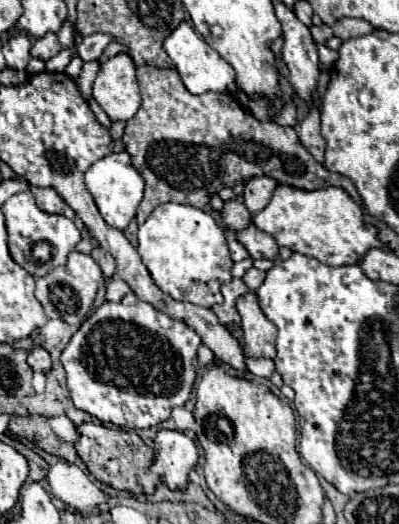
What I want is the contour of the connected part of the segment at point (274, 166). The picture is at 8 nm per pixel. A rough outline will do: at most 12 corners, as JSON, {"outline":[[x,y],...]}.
{"outline":[[137,66],[123,142],[159,202],[205,208],[267,174],[303,190],[355,184],[293,128],[175,68]]}

